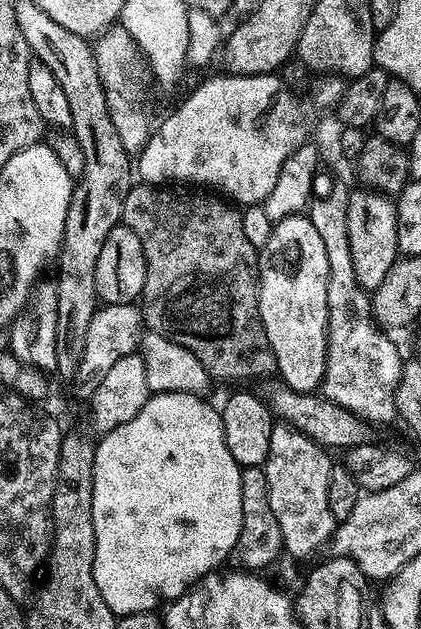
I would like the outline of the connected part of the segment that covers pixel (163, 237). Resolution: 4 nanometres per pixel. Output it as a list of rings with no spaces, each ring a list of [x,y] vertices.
[[[137,182],[126,193],[120,214],[123,226],[132,227],[134,233],[138,233],[138,241],[142,241],[142,253],[146,253],[146,283],[142,296],[142,310],[147,330],[153,335],[161,335],[182,345],[182,349],[190,349],[190,353],[194,353],[194,357],[198,357],[198,361],[202,361],[202,365],[213,380],[221,379],[224,383],[236,383],[232,385],[248,385],[251,379],[264,379],[267,375],[275,376],[277,369],[274,353],[270,349],[270,341],[266,341],[266,329],[262,329],[262,317],[258,313],[258,289],[260,288],[256,270],[258,248],[250,245],[250,240],[246,238],[246,229],[242,229],[241,212],[231,202],[212,193],[179,195],[176,191],[167,191],[168,189],[164,185]]]

